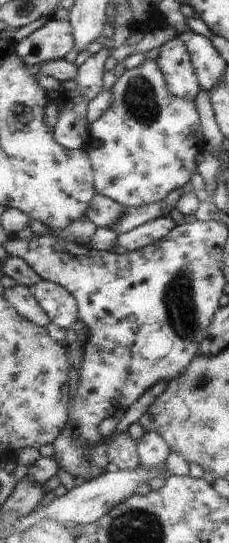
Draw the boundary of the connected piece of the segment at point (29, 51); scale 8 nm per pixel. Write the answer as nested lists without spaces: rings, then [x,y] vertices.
[[[51,17],[41,28],[16,44],[16,52],[26,64],[39,65],[43,61],[63,60],[74,47],[71,22]]]

